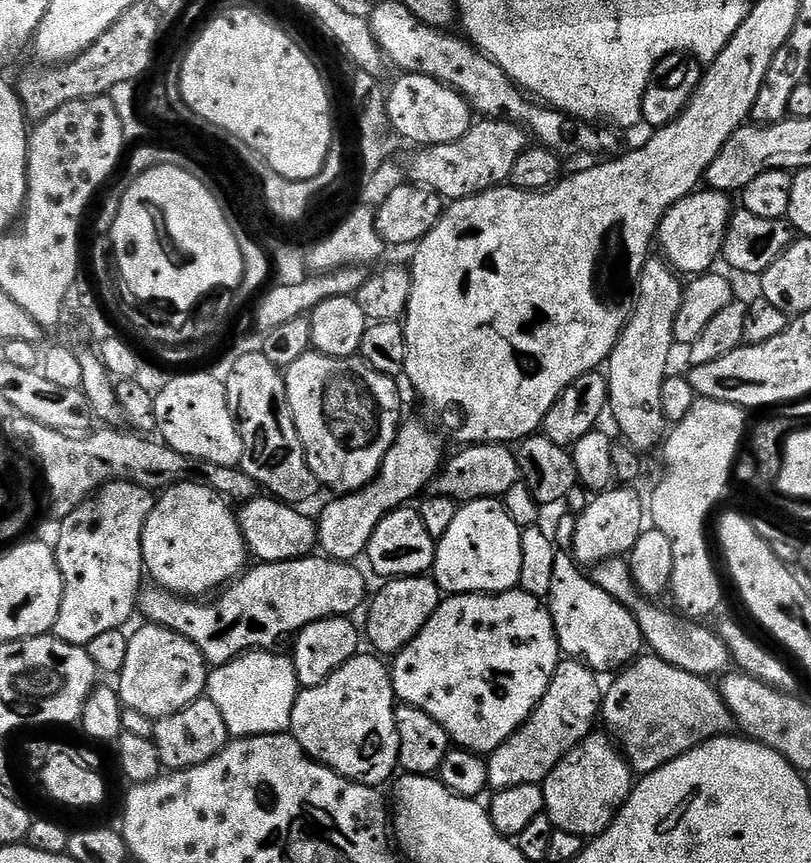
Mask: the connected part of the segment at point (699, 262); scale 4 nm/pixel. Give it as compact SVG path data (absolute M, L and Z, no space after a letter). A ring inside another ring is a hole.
M702 188L680 199L663 216L657 232L657 241L665 252L665 259L675 271L697 276L713 269L712 264L716 260L718 262L723 253L729 218L734 211L734 204L731 204L730 200L731 197L725 192Z

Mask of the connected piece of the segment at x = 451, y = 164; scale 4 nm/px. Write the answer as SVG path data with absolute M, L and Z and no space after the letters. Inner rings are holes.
M480 118L458 142L430 144L406 164L411 183L437 192L445 201L465 200L507 185L512 178L514 162L530 147L530 136L521 125L507 118Z

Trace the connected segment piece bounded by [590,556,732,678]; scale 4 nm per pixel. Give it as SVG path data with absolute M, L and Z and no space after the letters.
M615 556L604 560L591 569L590 577L606 594L631 611L641 630L643 641L653 655L670 662L678 669L686 670L687 673L705 678L725 675L731 669L729 648L720 640L719 633L713 629L711 631L702 625L705 623L687 617L683 613L657 610L653 605L655 603L637 590L627 559Z

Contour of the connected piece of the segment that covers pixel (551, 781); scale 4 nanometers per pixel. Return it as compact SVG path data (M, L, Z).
M588 736L581 744L574 746L574 750L566 753L562 762L558 762L558 766L554 766L552 773L545 778L542 785L544 812L547 823L553 829L585 838L601 836L612 825L612 819L632 793L632 767L614 747L613 737L608 736Z

